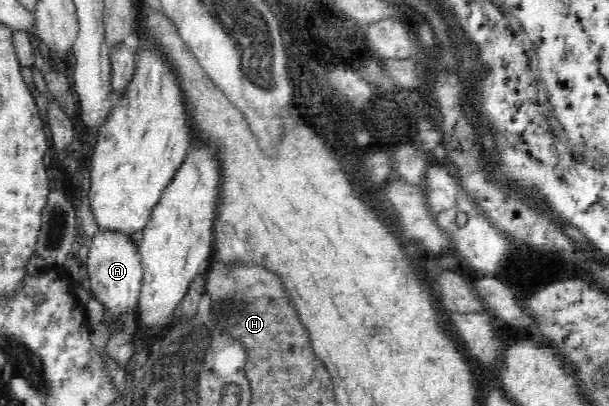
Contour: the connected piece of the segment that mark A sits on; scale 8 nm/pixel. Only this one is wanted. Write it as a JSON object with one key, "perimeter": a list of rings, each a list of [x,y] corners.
{"perimeter":[[[101,227],[89,242],[87,254],[87,274],[90,288],[95,297],[117,320],[131,308],[137,308],[143,282],[143,263],[140,247],[133,242],[131,235],[123,229],[103,229]]]}

